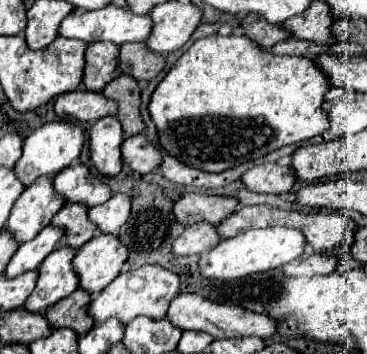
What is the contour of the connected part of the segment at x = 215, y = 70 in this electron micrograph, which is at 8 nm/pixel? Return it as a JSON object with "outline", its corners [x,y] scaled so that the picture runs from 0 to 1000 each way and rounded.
{"outline":[[[559,102],[482,169],[411,271],[406,316],[433,367],[439,412],[515,469],[602,486],[662,458],[717,446],[782,407],[826,401],[880,379],[896,362],[896,328],[880,316],[886,266],[902,237],[886,203],[831,158],[749,158],[717,141],[673,102]]]}

